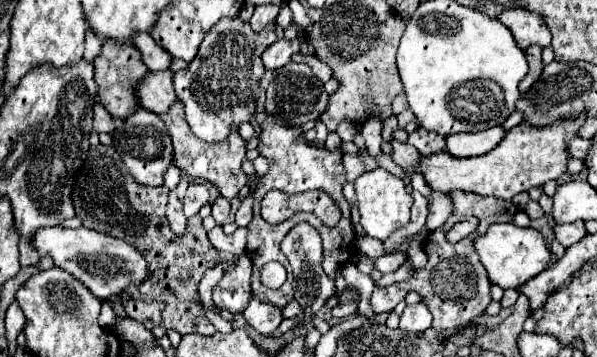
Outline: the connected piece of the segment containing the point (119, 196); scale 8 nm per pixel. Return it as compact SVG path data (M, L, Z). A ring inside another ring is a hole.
M105 145L93 147L89 151L73 187L73 205L77 205L77 217L83 221L83 227L129 241L149 261L149 281L143 281L139 287L129 287L125 289L125 295L121 295L125 313L143 323L147 329L161 325L165 329L175 329L181 335L197 333L211 336L216 330L197 301L197 285L207 269L213 269L221 263L221 257L209 243L199 215L189 219L185 241L173 235L165 217L167 201L169 189L165 185L139 185L133 181L133 177L129 177L129 169L125 169L125 163L117 151Z

